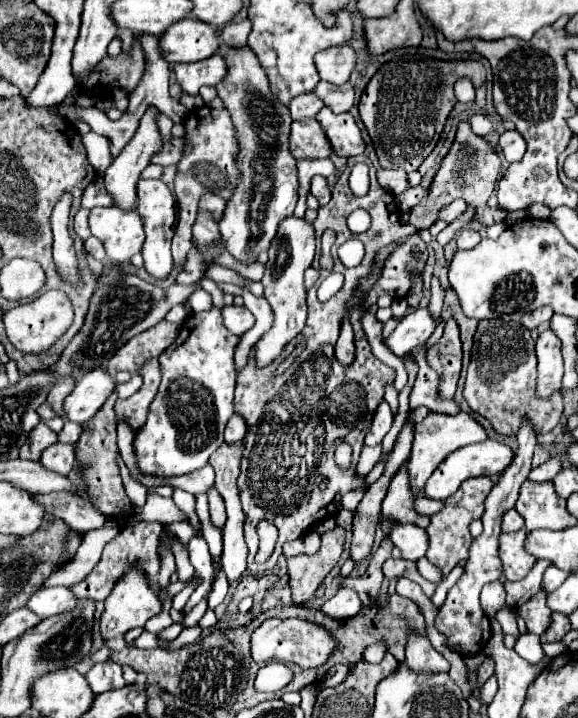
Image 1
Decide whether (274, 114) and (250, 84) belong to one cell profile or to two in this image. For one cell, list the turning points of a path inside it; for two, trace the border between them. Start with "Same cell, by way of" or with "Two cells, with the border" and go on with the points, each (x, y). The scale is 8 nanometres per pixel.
Same cell, by way of (258, 100)

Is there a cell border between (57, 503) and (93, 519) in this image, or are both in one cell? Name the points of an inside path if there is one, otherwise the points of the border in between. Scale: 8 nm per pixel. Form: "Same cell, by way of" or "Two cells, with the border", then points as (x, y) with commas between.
Same cell, by way of (72, 517)

